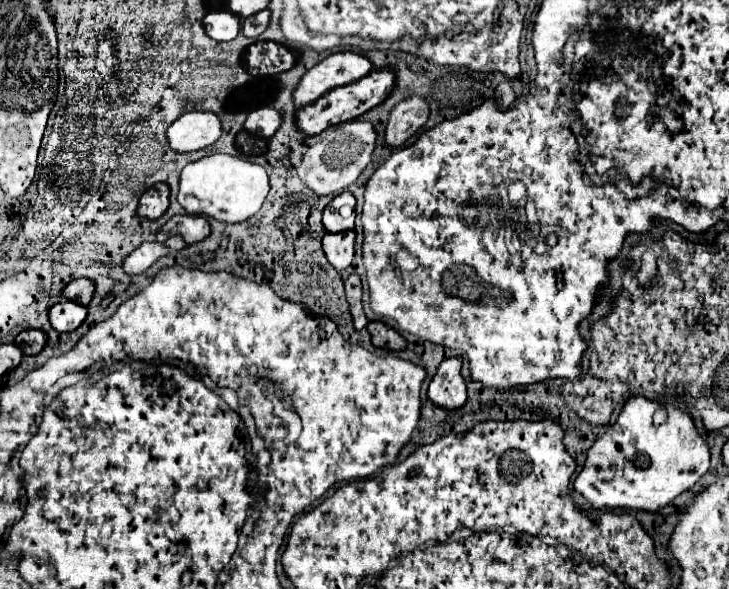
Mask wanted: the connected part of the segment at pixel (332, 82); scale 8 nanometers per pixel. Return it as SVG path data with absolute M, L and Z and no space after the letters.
M356 52L330 54L304 74L294 92L294 102L298 104L298 108L302 108L318 100L332 88L352 84L364 78L366 74L370 74L370 70L372 62L366 56L360 56Z

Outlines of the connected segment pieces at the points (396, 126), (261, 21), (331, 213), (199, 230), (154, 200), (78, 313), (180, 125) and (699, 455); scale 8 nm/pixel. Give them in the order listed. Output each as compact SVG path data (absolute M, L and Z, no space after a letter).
M414 94L398 102L390 112L390 120L384 134L386 144L394 148L402 146L412 134L416 134L424 126L424 122L428 120L428 114L430 114L430 108L422 96Z
M266 8L266 10L250 16L250 18L244 18L242 34L246 38L256 38L256 36L260 36L268 28L268 24L270 24L270 10Z
M352 192L338 194L326 208L324 208L324 226L328 232L344 232L354 228L356 218L356 198Z
M184 214L184 216L172 216L158 232L156 240L158 242L164 242L168 240L170 236L182 236L186 244L196 244L200 240L204 240L208 234L210 234L210 224L204 216L190 216L190 214Z
M156 184L152 186L142 198L138 206L138 214L144 218L160 218L170 206L170 188L168 184Z
M72 300L58 302L56 306L50 308L50 324L58 332L72 332L76 330L88 314L88 308L82 304L74 304Z
M214 112L182 114L168 128L168 144L176 152L194 152L214 144L222 136L222 122Z
M636 396L630 398L616 424L610 426L588 450L586 464L582 472L574 480L574 488L594 506L594 508L634 508L634 510L648 510L656 512L670 504L678 494L690 490L700 476L704 476L710 468L710 446L700 436L700 432L694 426L694 420L688 412L678 410L674 406L668 406L668 420L660 426L652 424L654 414L654 402Z

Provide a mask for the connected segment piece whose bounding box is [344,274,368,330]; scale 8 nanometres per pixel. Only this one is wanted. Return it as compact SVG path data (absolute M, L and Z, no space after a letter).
M350 274L344 282L344 288L346 288L346 300L350 304L350 312L352 312L352 318L354 318L354 328L356 330L362 330L368 320L364 316L364 310L362 310L362 284L360 284L360 276L358 274Z

